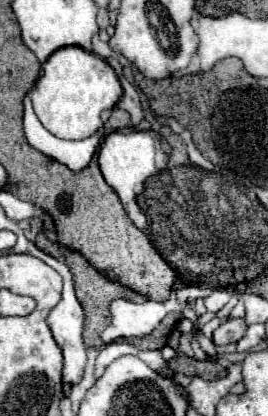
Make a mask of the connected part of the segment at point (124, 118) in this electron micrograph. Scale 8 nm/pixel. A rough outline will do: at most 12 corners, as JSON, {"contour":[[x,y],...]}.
{"contour":[[114,108],[104,122],[106,132],[130,126],[130,114]]}

